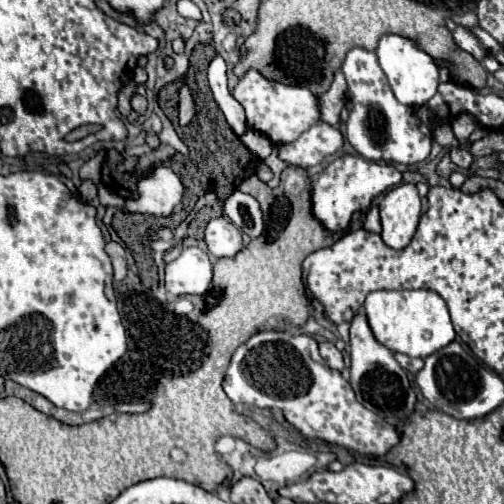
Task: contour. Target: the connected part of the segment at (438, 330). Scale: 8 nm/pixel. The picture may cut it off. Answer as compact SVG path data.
M376 290L366 296L364 312L380 344L412 358L426 358L456 338L446 302L434 290Z

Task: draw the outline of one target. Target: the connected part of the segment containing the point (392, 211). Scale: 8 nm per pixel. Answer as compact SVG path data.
M400 184L392 188L380 202L380 222L382 240L394 248L402 250L410 244L418 220L420 220L420 196L414 184Z

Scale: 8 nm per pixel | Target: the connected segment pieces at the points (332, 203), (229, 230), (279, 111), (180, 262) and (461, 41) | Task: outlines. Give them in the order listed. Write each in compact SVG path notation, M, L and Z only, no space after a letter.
M354 154L342 156L334 160L328 168L324 168L320 176L312 182L312 212L314 216L318 216L318 220L322 220L322 224L328 230L332 232L344 230L356 210L366 214L370 210L372 200L378 194L400 182L402 182L402 172L390 164L380 166L378 162L364 160L362 156L354 156Z
M228 218L210 220L204 242L208 244L208 252L212 252L216 258L236 256L242 250L242 234Z
M248 70L234 88L234 98L244 106L248 126L266 134L274 144L294 142L304 130L318 122L318 98L304 86L286 86L276 80L268 80L258 70Z
M186 246L176 260L165 266L164 284L172 296L204 294L210 288L212 262L198 246Z
M458 26L458 28L452 32L452 36L454 36L456 44L458 44L462 50L470 52L476 60L482 60L482 56L486 54L486 50L478 44L478 40L476 40L464 26Z

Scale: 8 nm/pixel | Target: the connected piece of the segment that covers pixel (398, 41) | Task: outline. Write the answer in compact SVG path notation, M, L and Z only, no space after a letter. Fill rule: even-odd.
M386 34L378 42L376 56L378 56L380 68L384 70L388 82L390 82L394 96L402 104L418 108L418 106L426 104L436 94L438 68L434 64L434 60L422 48L418 48L418 44L412 38L404 38L404 36L398 36L398 34Z

